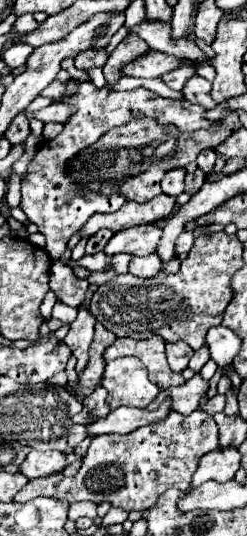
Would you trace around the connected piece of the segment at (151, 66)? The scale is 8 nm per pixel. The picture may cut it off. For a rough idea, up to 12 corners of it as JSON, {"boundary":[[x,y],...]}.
{"boundary":[[166,53],[142,55],[122,67],[126,77],[162,77],[178,63],[198,65]]}

